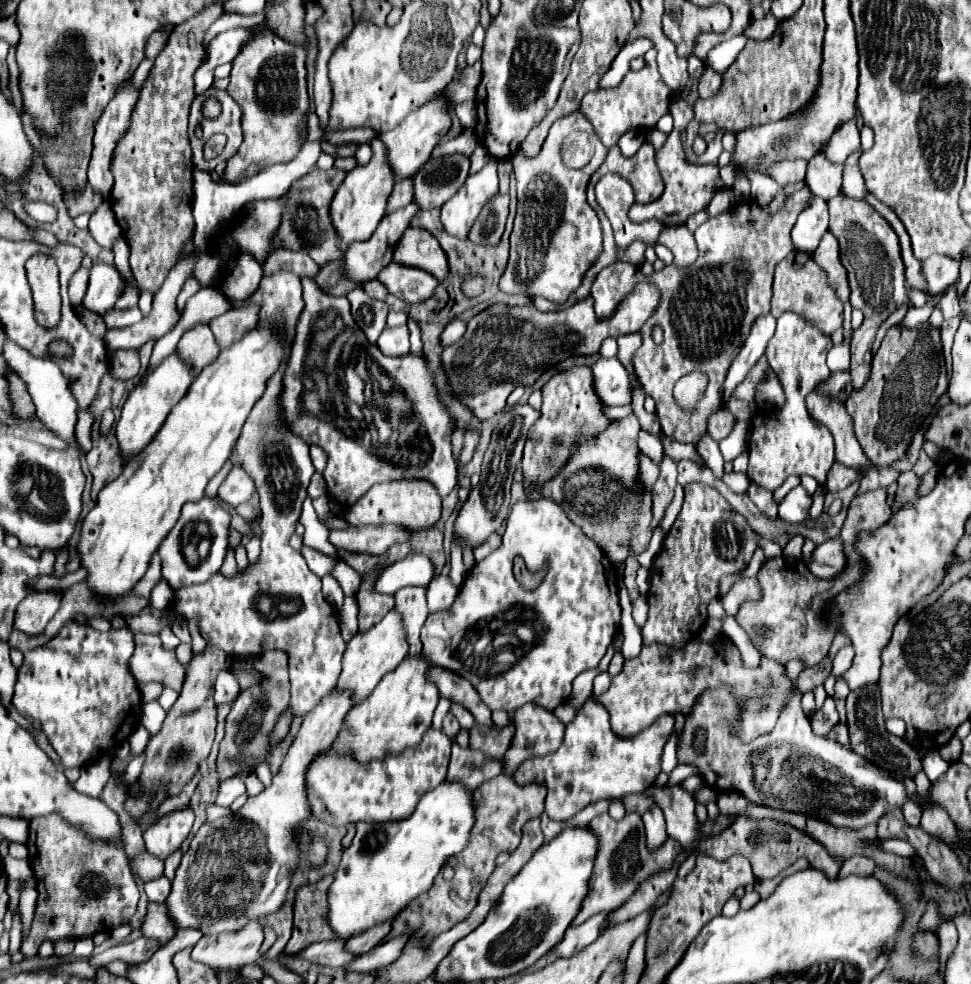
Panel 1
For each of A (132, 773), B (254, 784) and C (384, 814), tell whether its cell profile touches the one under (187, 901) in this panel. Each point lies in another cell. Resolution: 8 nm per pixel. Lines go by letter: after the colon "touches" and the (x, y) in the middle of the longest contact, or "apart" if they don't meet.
A: apart
B: touches (258, 793)
C: touches (304, 779)

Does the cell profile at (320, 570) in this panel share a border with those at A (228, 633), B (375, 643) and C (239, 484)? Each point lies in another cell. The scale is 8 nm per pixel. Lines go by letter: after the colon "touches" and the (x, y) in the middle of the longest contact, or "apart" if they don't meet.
A: touches (308, 567)
B: apart
C: apart

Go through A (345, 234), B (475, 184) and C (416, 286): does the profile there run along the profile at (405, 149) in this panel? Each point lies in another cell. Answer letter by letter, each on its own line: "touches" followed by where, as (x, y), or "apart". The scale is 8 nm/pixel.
A: touches (388, 157)
B: apart
C: apart

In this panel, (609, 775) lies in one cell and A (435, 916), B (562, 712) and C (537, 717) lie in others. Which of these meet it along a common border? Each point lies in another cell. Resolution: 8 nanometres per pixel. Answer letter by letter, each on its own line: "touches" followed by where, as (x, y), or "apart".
A: touches (535, 783)
B: touches (573, 718)
C: touches (542, 755)

